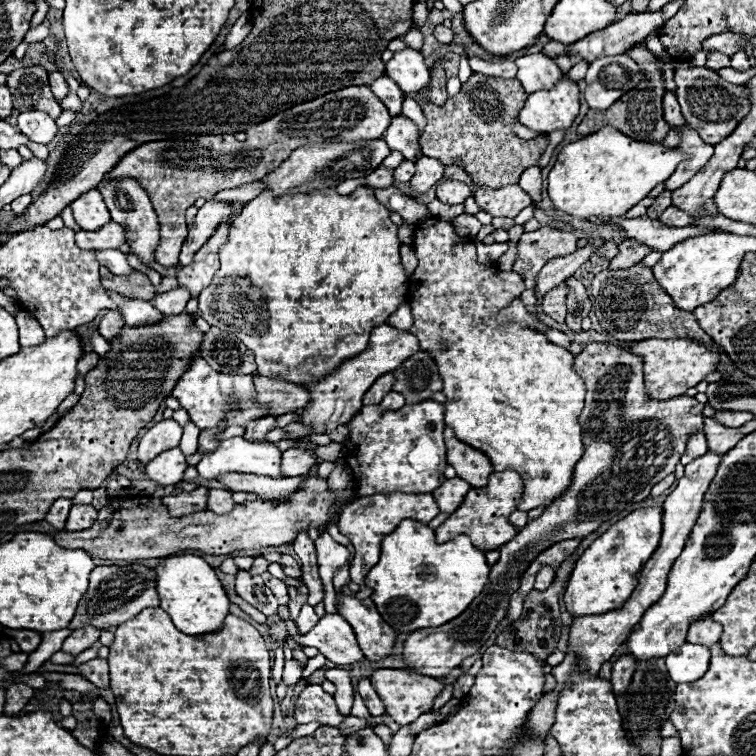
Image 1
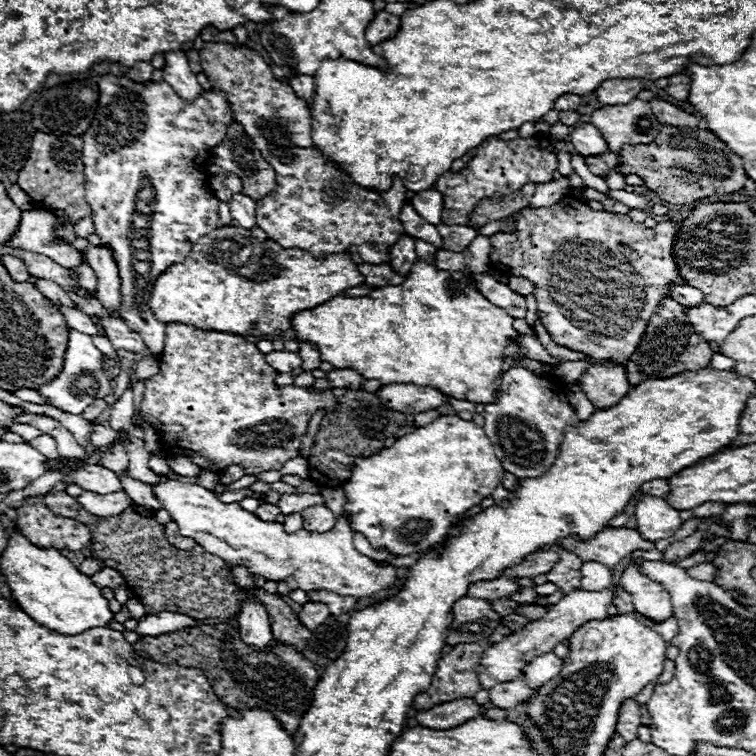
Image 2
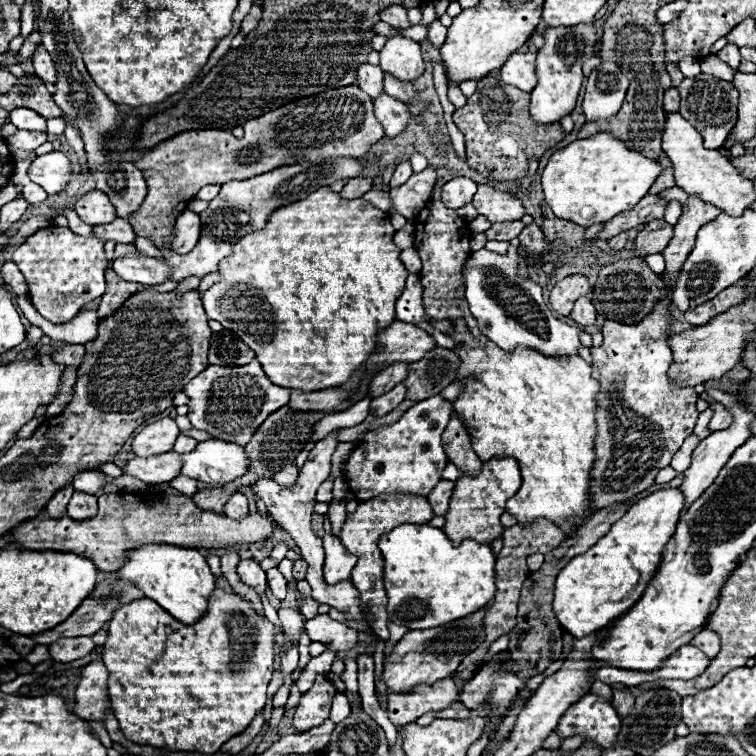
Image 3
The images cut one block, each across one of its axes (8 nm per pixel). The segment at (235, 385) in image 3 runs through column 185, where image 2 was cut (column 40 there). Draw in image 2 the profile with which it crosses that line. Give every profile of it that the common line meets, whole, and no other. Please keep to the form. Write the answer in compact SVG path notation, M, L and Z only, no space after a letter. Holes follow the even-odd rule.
M70 330L64 372L60 372L60 376L52 380L52 384L44 384L44 388L38 388L38 392L44 394L52 406L72 414L82 414L82 410L92 404L92 400L104 398L110 392L108 372L102 368L102 352L92 344L92 336L78 330Z

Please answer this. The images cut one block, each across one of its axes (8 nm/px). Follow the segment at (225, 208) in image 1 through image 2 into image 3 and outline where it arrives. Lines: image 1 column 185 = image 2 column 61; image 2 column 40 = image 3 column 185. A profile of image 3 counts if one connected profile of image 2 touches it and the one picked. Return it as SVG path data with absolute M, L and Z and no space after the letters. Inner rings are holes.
M184 210L176 222L176 238L172 242L172 250L178 254L190 252L200 238L200 226L202 226L200 214L192 210Z

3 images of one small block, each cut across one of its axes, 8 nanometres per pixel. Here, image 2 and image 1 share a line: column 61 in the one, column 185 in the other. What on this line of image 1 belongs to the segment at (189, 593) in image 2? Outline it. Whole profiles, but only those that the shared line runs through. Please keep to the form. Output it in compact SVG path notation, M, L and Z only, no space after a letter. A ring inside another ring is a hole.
M196 488L192 492L182 492L178 496L166 496L162 502L168 506L172 516L188 516L193 512L207 509L208 496L204 494L204 488Z

